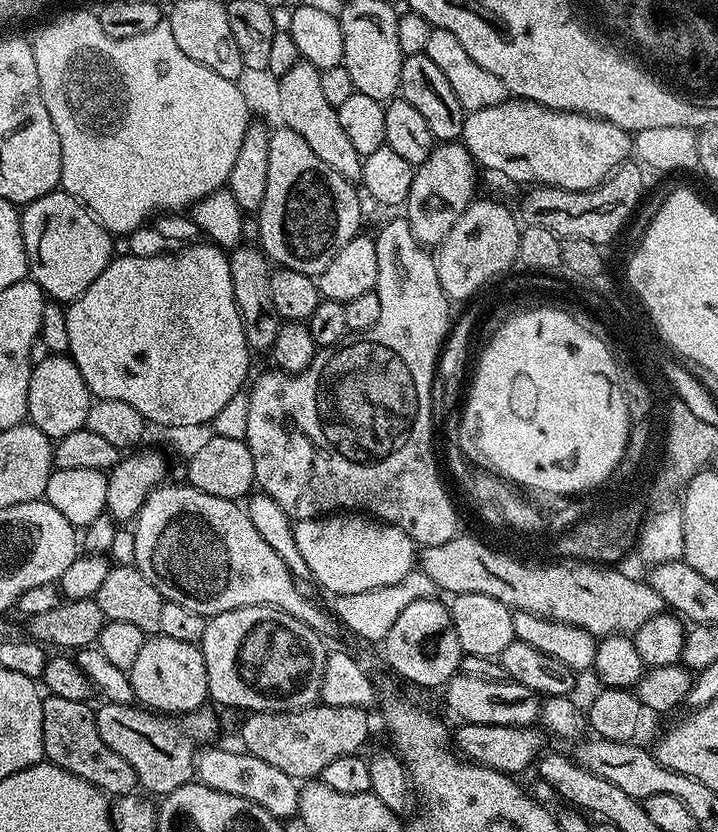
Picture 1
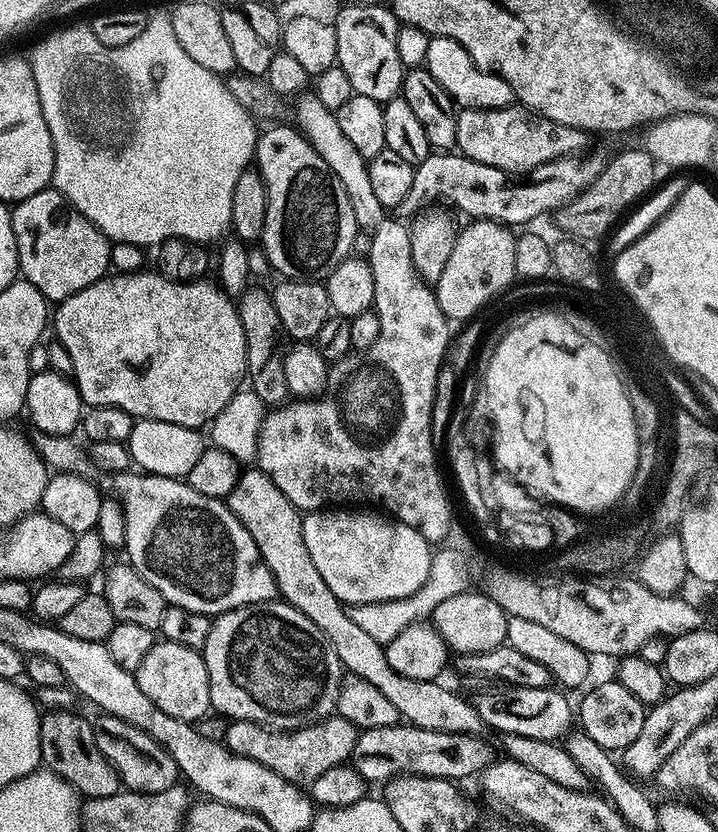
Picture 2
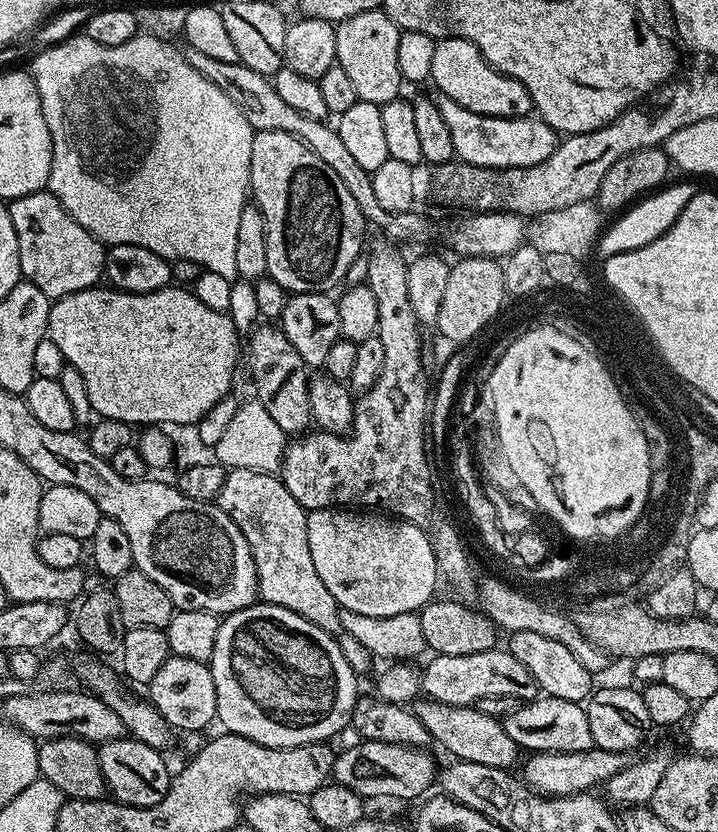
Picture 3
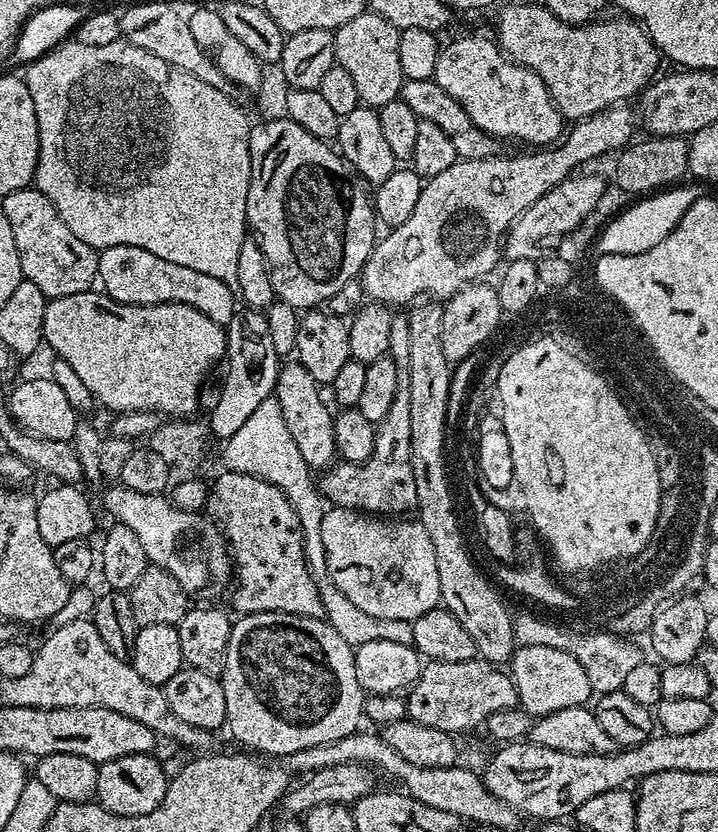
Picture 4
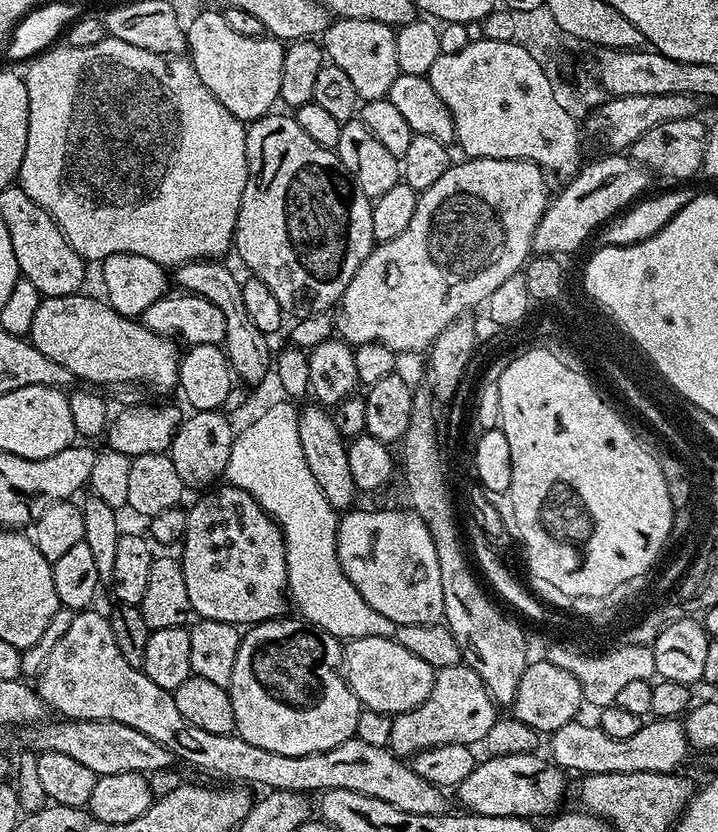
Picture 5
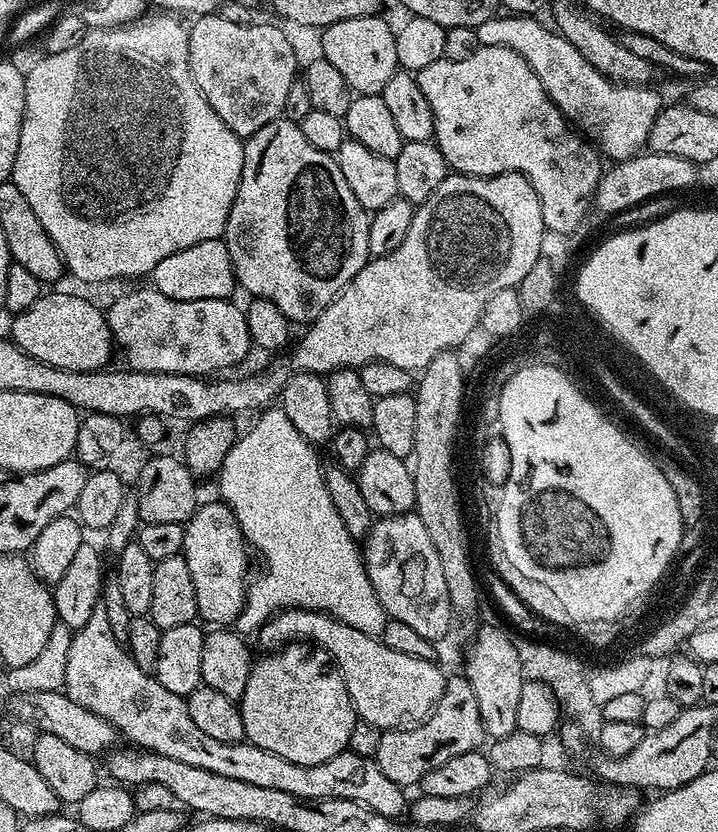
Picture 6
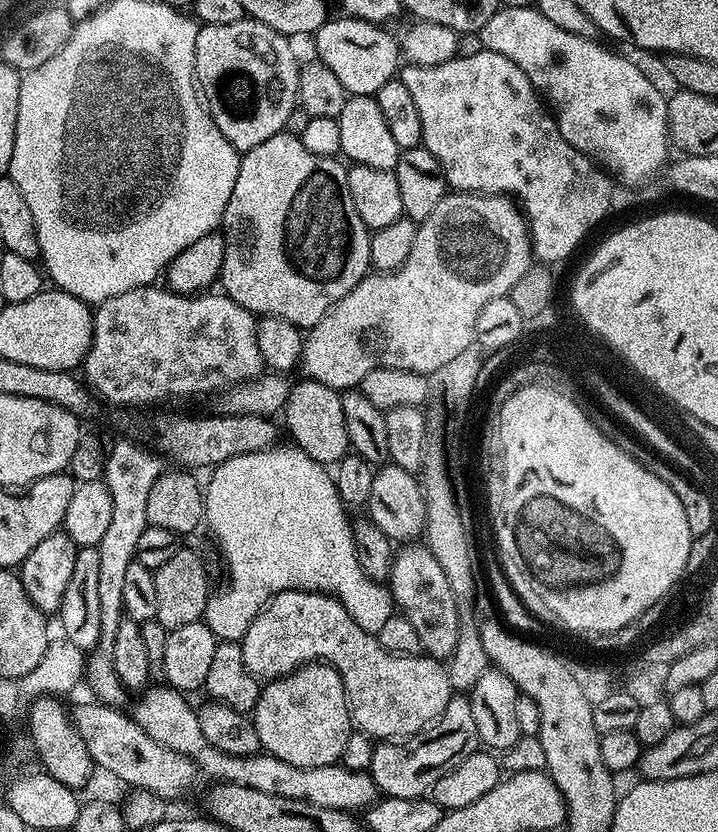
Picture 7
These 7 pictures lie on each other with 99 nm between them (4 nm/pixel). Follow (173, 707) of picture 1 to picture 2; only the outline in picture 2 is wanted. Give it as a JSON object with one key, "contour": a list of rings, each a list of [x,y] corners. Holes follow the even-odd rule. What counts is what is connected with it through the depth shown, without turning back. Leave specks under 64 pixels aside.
{"contour":[[[160,638],[155,641],[150,650],[150,654],[142,660],[142,666],[136,668],[134,673],[138,687],[142,689],[142,694],[158,706],[158,710],[163,710],[165,714],[170,714],[170,718],[197,722],[209,715],[212,703],[210,702],[210,674],[206,670],[203,651],[190,648],[188,646],[178,646],[178,642]]]}

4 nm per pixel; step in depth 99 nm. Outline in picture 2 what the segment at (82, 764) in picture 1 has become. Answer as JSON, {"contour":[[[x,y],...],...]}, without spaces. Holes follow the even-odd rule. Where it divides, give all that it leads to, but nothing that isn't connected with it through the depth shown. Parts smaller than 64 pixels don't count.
{"contour":[[[50,710],[40,721],[40,759],[43,767],[58,774],[81,797],[110,798],[122,791],[120,775],[114,770],[111,762],[98,750],[98,742],[94,742],[93,721],[78,716],[74,710]]]}

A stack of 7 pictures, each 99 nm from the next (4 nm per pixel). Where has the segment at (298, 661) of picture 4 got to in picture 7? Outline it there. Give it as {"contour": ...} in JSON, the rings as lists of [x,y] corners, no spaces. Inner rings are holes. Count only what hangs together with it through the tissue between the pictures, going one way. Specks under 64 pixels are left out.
{"contour":[[[327,662],[306,664],[291,672],[289,676],[267,681],[261,687],[260,697],[250,719],[256,725],[261,749],[267,755],[282,758],[282,762],[290,762],[290,766],[303,768],[337,763],[342,749],[346,746],[346,738],[354,730],[348,694],[344,689],[344,679]]]}

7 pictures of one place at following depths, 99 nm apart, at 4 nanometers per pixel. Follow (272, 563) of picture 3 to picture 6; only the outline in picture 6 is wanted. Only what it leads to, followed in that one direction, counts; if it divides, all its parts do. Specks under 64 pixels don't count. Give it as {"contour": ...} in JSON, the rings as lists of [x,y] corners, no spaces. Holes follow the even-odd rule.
{"contour":[[[223,502],[215,503],[201,503],[184,525],[182,554],[186,558],[186,566],[190,566],[190,578],[194,581],[194,598],[198,601],[197,617],[208,626],[232,626],[238,614],[242,614],[248,597],[250,545],[244,539],[244,531],[240,529],[232,507]]]}

